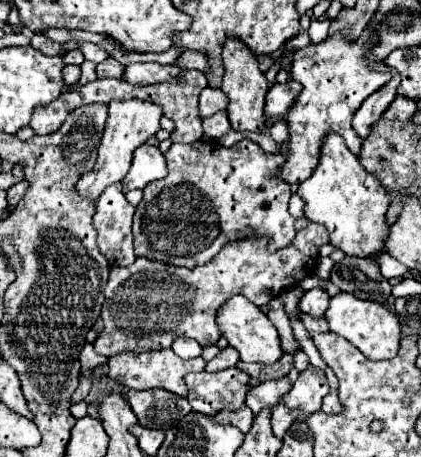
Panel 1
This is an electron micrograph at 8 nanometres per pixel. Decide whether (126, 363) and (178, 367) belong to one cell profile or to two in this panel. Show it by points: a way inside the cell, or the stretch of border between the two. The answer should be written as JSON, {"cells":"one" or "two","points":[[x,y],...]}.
{"cells":"one","points":[[152,368]]}

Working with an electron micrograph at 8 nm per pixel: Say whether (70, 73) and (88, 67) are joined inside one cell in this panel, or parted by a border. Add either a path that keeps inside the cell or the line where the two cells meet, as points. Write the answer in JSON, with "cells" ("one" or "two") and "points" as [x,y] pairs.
{"cells":"two","points":[[74,87],[74,85],[77,84],[77,82],[79,82],[80,80],[80,66]]}

